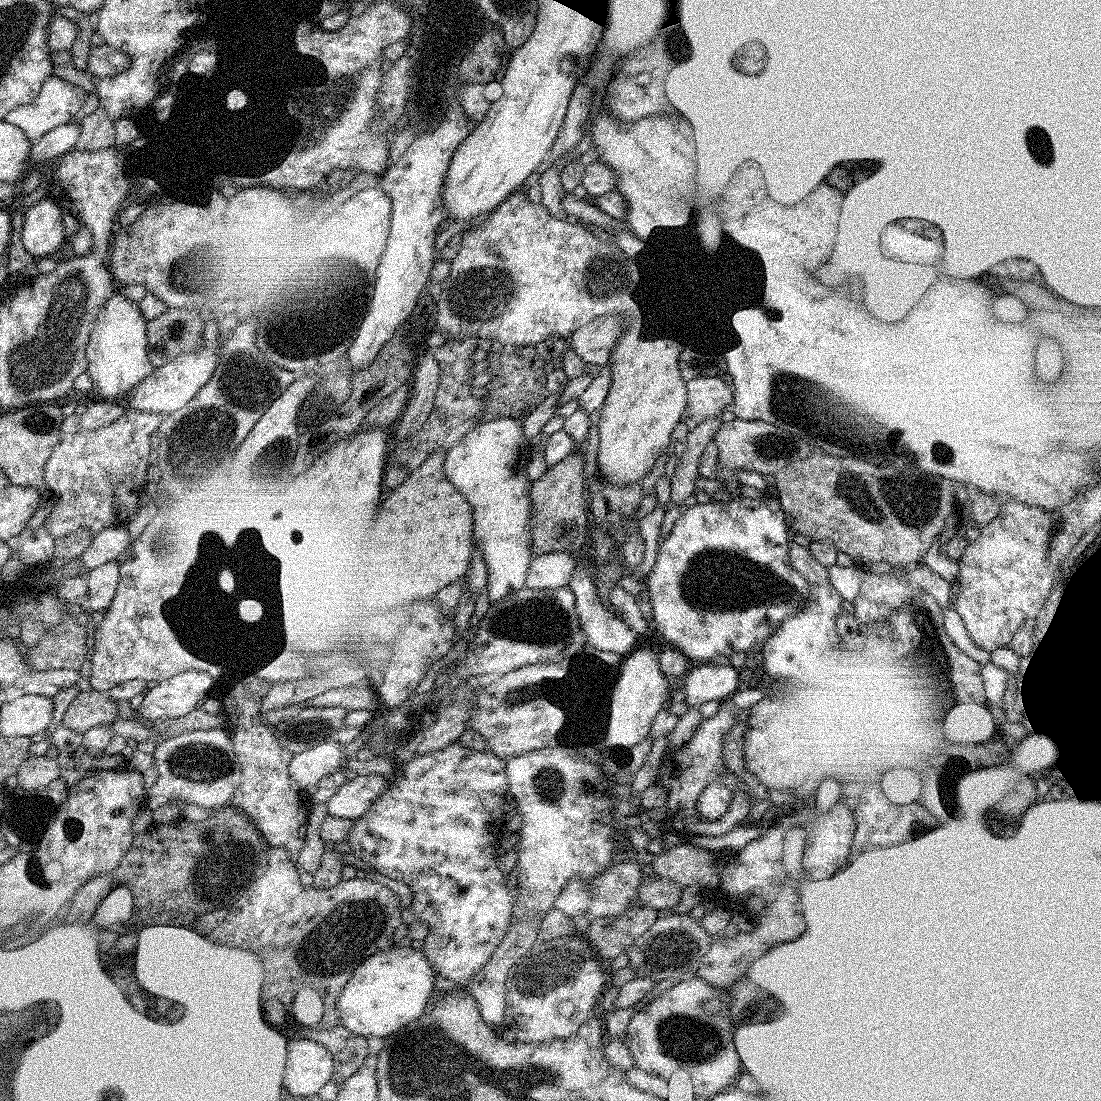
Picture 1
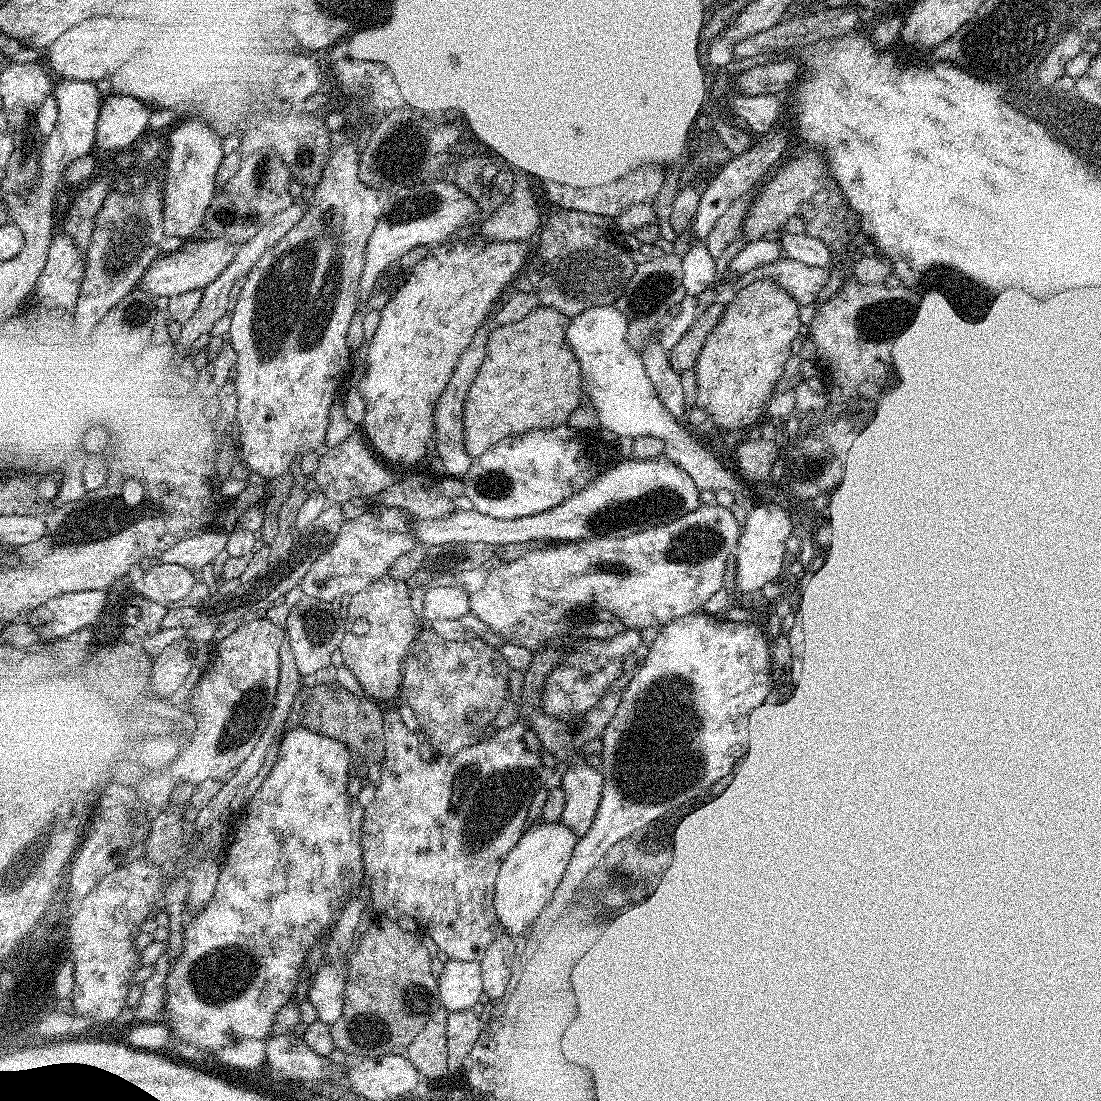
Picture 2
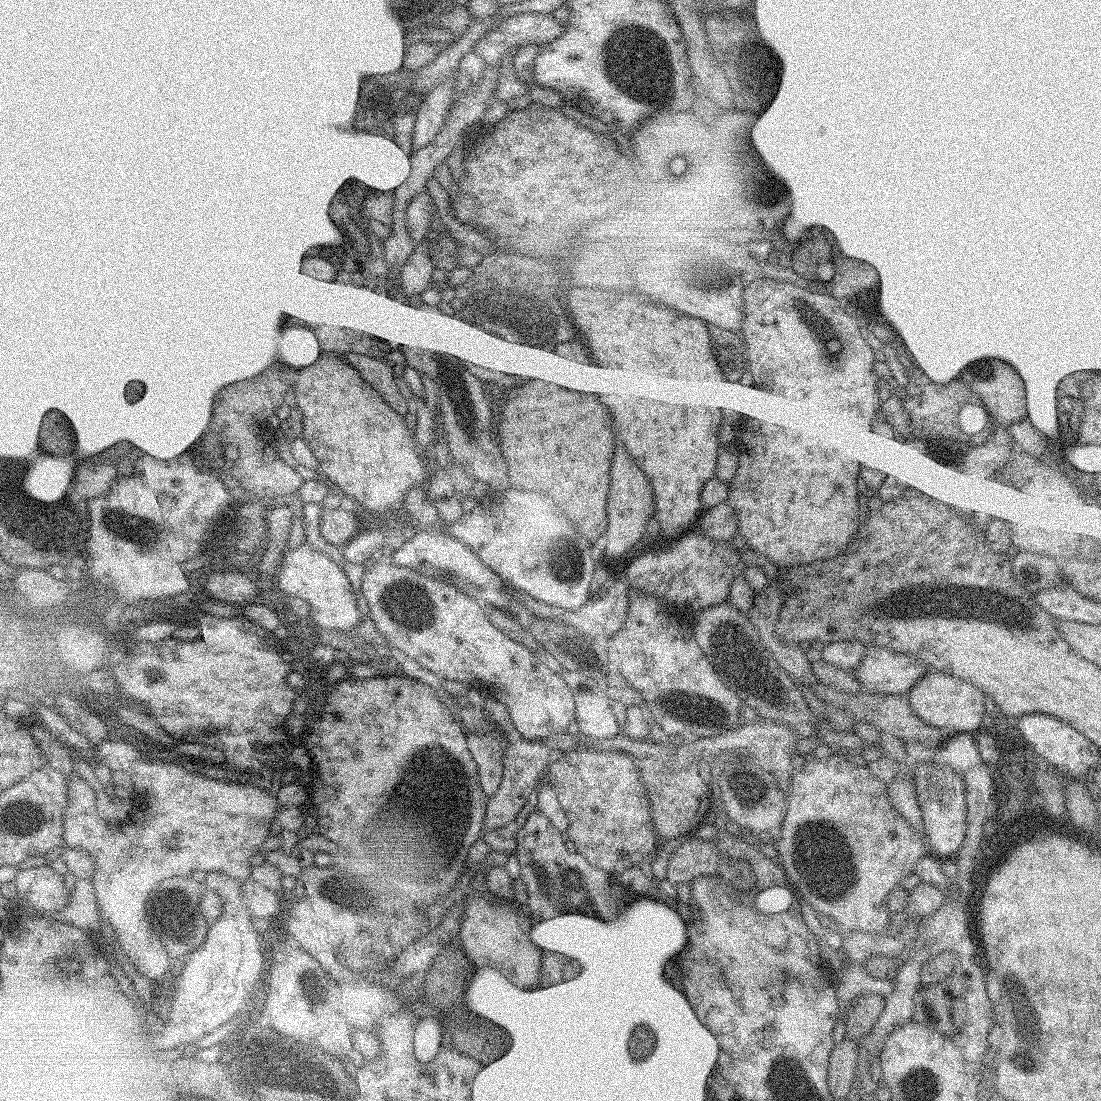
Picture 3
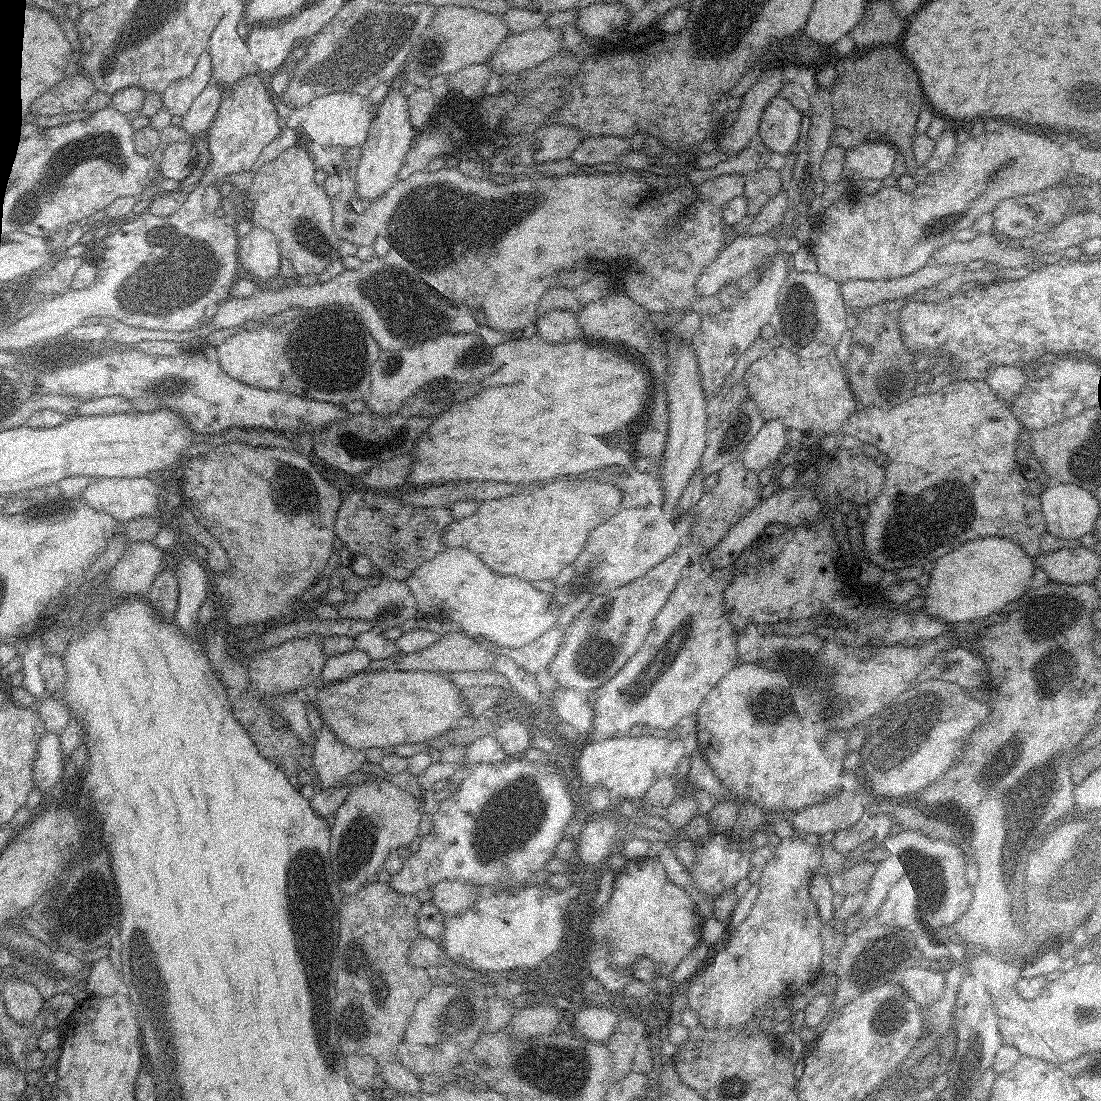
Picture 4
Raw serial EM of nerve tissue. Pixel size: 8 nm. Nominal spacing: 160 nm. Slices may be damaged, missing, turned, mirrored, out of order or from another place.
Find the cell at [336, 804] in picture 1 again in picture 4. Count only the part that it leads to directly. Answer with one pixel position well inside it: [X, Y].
[797, 504]

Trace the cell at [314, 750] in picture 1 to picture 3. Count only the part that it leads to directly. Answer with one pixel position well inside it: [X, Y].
[593, 713]

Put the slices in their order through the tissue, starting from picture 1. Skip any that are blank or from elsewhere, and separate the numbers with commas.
1, 4, 2, 3

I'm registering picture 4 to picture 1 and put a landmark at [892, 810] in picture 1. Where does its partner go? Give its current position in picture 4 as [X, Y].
[694, 1048]

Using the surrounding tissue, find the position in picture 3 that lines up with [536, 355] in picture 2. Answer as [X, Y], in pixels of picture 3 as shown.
[557, 428]

